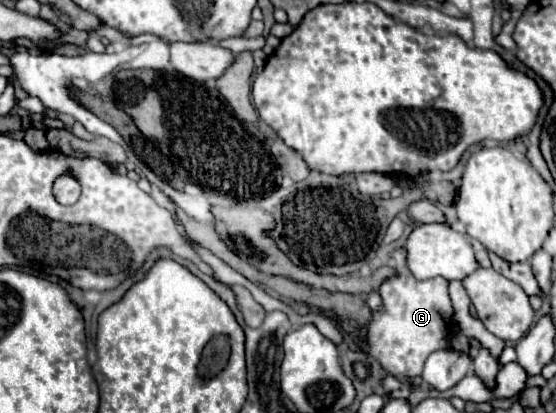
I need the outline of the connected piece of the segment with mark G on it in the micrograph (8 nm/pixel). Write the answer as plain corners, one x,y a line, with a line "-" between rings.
397,249
393,253
397,261
397,277
387,279
379,287
383,299
383,313
375,313
369,327
369,353
391,373
417,377
423,371
423,363
429,353
443,349
447,341
443,339
443,327
451,319
451,301
447,293
447,281
435,277
429,281
417,281
405,265
405,251

